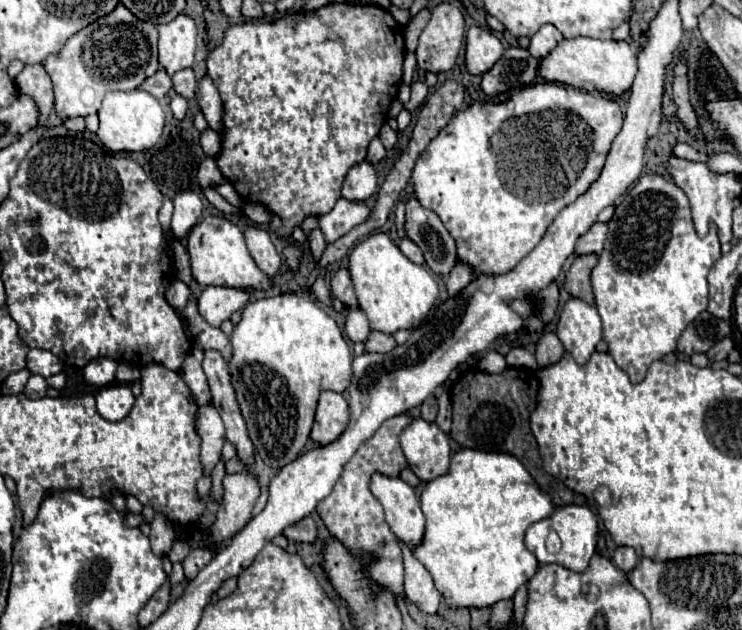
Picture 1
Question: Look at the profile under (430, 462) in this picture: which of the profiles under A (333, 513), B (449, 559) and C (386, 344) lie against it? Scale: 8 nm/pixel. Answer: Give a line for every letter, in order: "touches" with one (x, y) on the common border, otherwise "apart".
A: touches (400, 444)
B: touches (442, 474)
C: apart

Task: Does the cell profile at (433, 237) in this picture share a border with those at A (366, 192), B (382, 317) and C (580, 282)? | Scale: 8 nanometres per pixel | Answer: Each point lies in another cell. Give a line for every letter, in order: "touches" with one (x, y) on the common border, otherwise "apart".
A: apart
B: touches (431, 270)
C: apart

